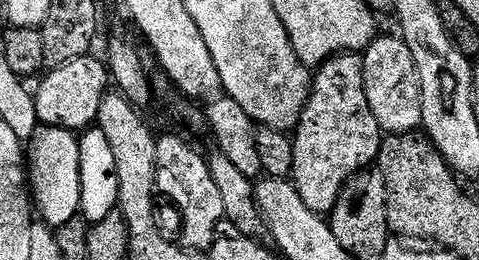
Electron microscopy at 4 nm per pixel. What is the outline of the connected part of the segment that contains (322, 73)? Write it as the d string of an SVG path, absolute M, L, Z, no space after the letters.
M338 53L312 74L309 97L292 130L291 140L291 180L295 191L299 191L299 199L311 211L322 215L332 213L349 179L376 162L383 140L383 131L367 103L361 53Z

